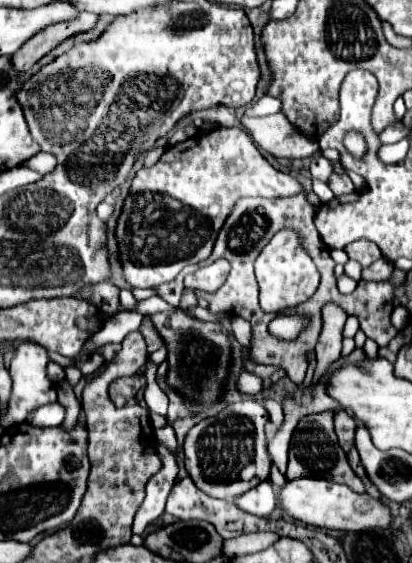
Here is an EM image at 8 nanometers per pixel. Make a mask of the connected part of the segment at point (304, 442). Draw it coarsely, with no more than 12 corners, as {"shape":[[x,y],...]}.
{"shape":[[334,412],[304,416],[286,478],[328,478],[364,492]]}

